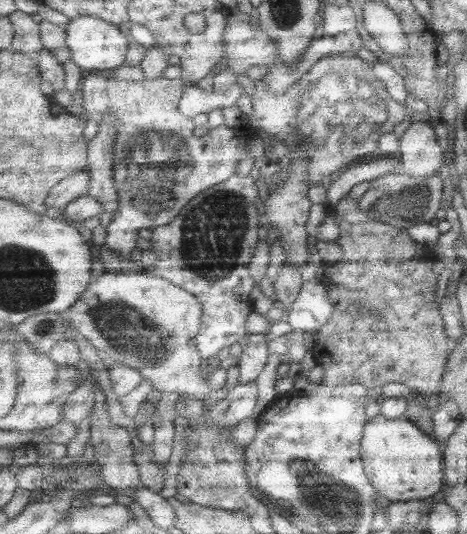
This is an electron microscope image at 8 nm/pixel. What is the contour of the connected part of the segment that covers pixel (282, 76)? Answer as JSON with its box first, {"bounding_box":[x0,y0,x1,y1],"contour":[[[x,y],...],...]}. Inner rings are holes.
{"bounding_box":[266,31,364,97],"contour":[[[346,31],[340,33],[336,37],[318,37],[314,39],[314,43],[310,45],[310,49],[306,51],[306,55],[302,57],[300,63],[296,65],[286,65],[286,63],[278,63],[274,69],[266,71],[266,83],[270,87],[270,93],[276,97],[282,97],[288,93],[290,87],[294,87],[294,83],[298,83],[320,59],[324,57],[336,57],[336,55],[356,55],[360,49],[364,47],[364,39],[358,31]]]}

